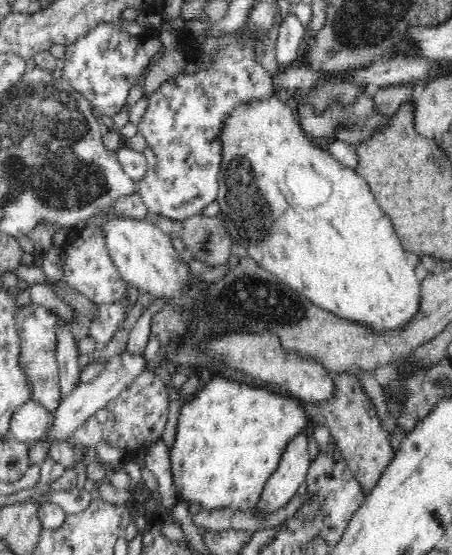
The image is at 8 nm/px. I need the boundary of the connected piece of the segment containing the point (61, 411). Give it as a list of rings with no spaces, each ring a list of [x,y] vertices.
[[[127,350],[112,357],[106,362],[104,369],[91,381],[80,383],[67,396],[61,398],[59,406],[53,411],[53,421],[47,429],[47,433],[40,440],[31,443],[29,449],[29,465],[30,467],[39,466],[48,457],[48,448],[51,444],[59,442],[68,442],[75,433],[76,429],[88,419],[95,415],[98,409],[105,409],[107,403],[118,397],[118,394],[138,377],[142,372],[149,371],[150,368],[146,363],[143,354],[141,356],[132,356]]]

